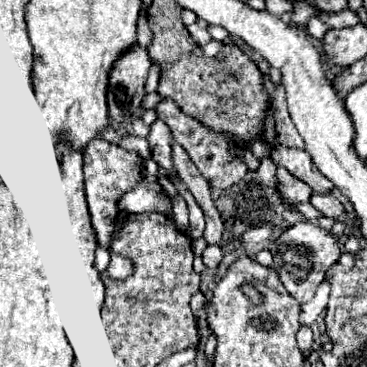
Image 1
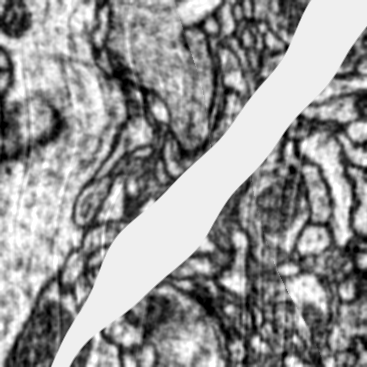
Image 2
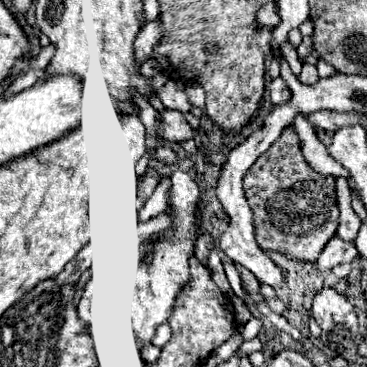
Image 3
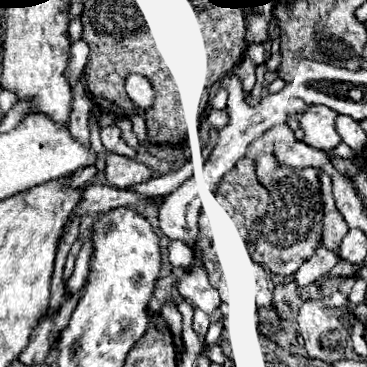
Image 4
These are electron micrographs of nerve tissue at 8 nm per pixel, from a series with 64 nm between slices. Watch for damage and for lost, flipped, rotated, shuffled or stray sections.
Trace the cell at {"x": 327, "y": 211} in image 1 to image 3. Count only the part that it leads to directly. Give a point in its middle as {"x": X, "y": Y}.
{"x": 339, "y": 252}

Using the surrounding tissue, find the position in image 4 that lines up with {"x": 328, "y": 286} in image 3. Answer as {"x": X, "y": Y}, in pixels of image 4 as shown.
{"x": 311, "y": 292}

